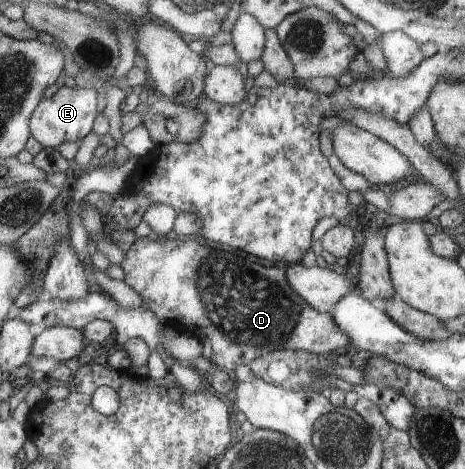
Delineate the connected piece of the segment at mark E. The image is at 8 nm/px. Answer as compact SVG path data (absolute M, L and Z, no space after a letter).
M60 88L51 98L45 98L35 110L30 122L32 137L42 147L59 148L65 143L83 140L93 133L97 112L97 90L87 88Z

